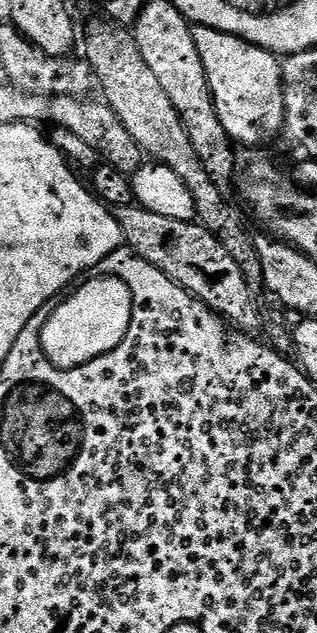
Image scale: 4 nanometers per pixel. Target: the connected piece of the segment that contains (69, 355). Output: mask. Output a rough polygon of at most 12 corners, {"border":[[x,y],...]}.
{"border":[[93,276],[43,323],[42,352],[75,369],[119,346],[132,294]]}

